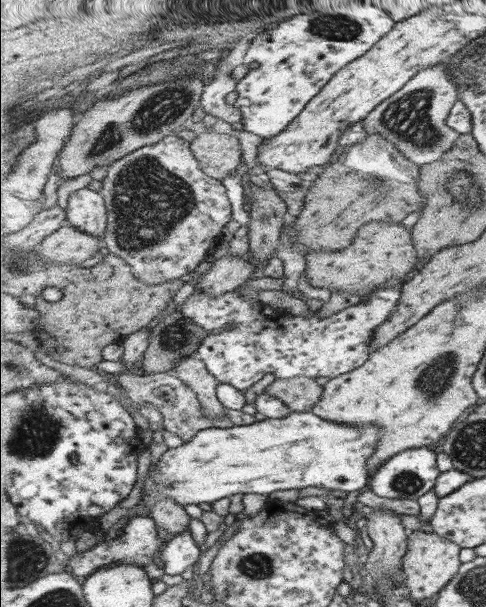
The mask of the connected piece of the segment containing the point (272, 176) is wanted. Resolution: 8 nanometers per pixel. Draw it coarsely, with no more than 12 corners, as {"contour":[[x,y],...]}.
{"contour":[[267,170],[264,175],[295,219],[304,209],[307,191],[318,171],[290,174]]}

